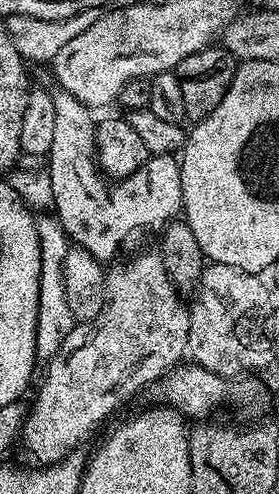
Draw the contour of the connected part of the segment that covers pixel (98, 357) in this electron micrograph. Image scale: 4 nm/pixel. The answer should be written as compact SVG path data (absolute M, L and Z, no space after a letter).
M157 251L142 252L135 260L107 271L104 310L100 310L95 320L75 323L60 350L56 350L51 360L45 361L42 385L34 396L34 405L29 405L20 433L20 444L30 451L32 459L38 460L34 462L42 466L53 464L81 449L81 444L93 434L101 420L116 411L134 392L148 387L153 380L154 383L161 381L187 355L190 310L187 301L178 296L181 296L179 289L170 281Z

